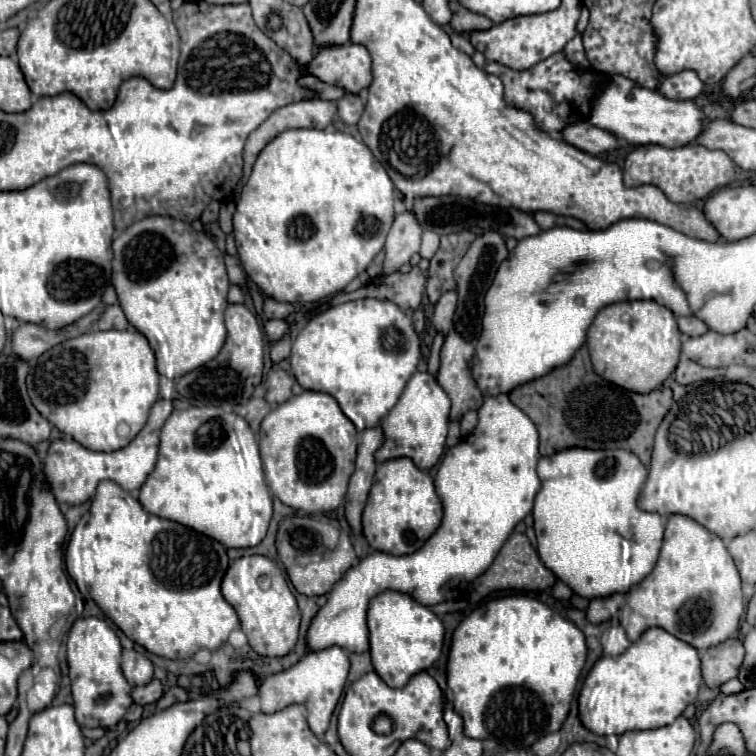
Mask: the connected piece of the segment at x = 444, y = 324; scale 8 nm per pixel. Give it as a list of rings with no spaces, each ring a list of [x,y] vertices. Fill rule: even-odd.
[[[446,292],[440,296],[440,300],[434,308],[434,318],[432,318],[432,324],[436,326],[438,332],[446,334],[450,330],[456,306],[458,306],[458,294],[456,292]]]

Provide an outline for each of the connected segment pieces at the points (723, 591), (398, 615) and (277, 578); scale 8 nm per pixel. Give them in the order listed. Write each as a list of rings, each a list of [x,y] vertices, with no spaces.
[[[672,514],[666,524],[660,558],[654,570],[640,584],[630,588],[620,624],[632,642],[638,640],[646,628],[658,626],[686,640],[686,644],[700,652],[734,638],[740,630],[742,614],[744,596],[740,576],[724,542],[696,520]]]
[[[386,590],[368,604],[368,638],[374,672],[392,688],[402,688],[410,676],[428,670],[440,656],[444,644],[444,626],[432,610],[414,602],[410,596]]]
[[[242,556],[224,574],[222,596],[238,612],[242,622],[242,632],[248,636],[248,644],[260,656],[282,658],[286,656],[298,640],[300,610],[296,598],[288,588],[286,574],[282,568],[266,556]]]

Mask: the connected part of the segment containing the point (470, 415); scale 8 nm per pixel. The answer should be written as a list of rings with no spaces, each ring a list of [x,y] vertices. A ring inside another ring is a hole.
[[[466,412],[466,414],[462,416],[462,420],[460,420],[460,432],[462,432],[464,438],[474,430],[476,422],[478,422],[478,420],[476,420],[476,412]]]

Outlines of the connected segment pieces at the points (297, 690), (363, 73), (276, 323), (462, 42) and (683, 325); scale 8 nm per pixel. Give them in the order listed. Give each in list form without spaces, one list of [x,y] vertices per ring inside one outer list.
[[[330,646],[326,650],[308,652],[292,668],[284,670],[280,674],[272,674],[262,682],[262,686],[258,688],[258,696],[260,696],[260,702],[262,702],[262,712],[272,714],[272,712],[278,712],[278,710],[286,708],[288,704],[304,704],[306,710],[308,710],[310,730],[318,738],[322,738],[324,732],[328,730],[332,712],[334,712],[334,708],[336,708],[336,704],[342,696],[348,670],[350,670],[350,660],[346,656],[346,650],[342,650],[340,646]]]
[[[352,42],[318,48],[308,70],[318,80],[340,86],[350,94],[358,94],[372,80],[368,50]]]
[[[264,320],[264,332],[266,332],[270,344],[276,344],[280,338],[284,338],[288,328],[290,328],[290,322],[286,322],[286,320]]]
[[[456,33],[450,34],[450,38],[452,40],[452,44],[454,47],[458,48],[462,52],[471,56],[475,51],[474,47],[470,43],[470,41],[464,36]]]
[[[680,316],[678,326],[688,336],[702,336],[708,332],[708,326],[702,320],[698,320],[696,316]]]

